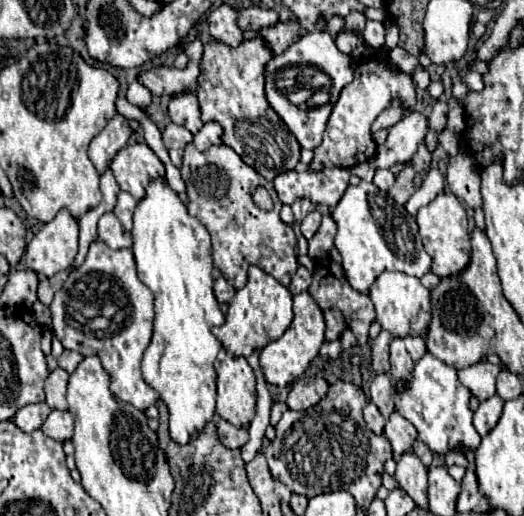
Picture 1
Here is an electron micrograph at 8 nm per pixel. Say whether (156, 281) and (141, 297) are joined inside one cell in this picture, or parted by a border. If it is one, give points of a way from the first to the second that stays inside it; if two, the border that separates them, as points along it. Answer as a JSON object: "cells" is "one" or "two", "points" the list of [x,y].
{"cells":"two","points":[[132,249],[138,278],[150,288],[155,298],[152,339],[150,340],[150,345],[143,353],[141,361],[143,377]]}

